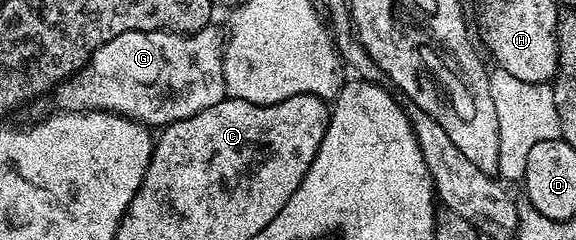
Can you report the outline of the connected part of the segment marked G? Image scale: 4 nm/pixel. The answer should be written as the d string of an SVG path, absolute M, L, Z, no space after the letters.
M216 25L203 27L201 31L195 31L193 35L179 35L176 31L131 31L114 37L114 41L106 41L88 58L82 70L69 77L65 83L61 83L54 92L57 108L60 111L113 111L116 115L124 115L127 119L137 119L139 123L152 129L163 129L174 121L182 121L194 117L202 109L210 109L210 105L218 105L218 101L226 98L228 90L224 80L224 45L226 42L225 32L220 32Z

